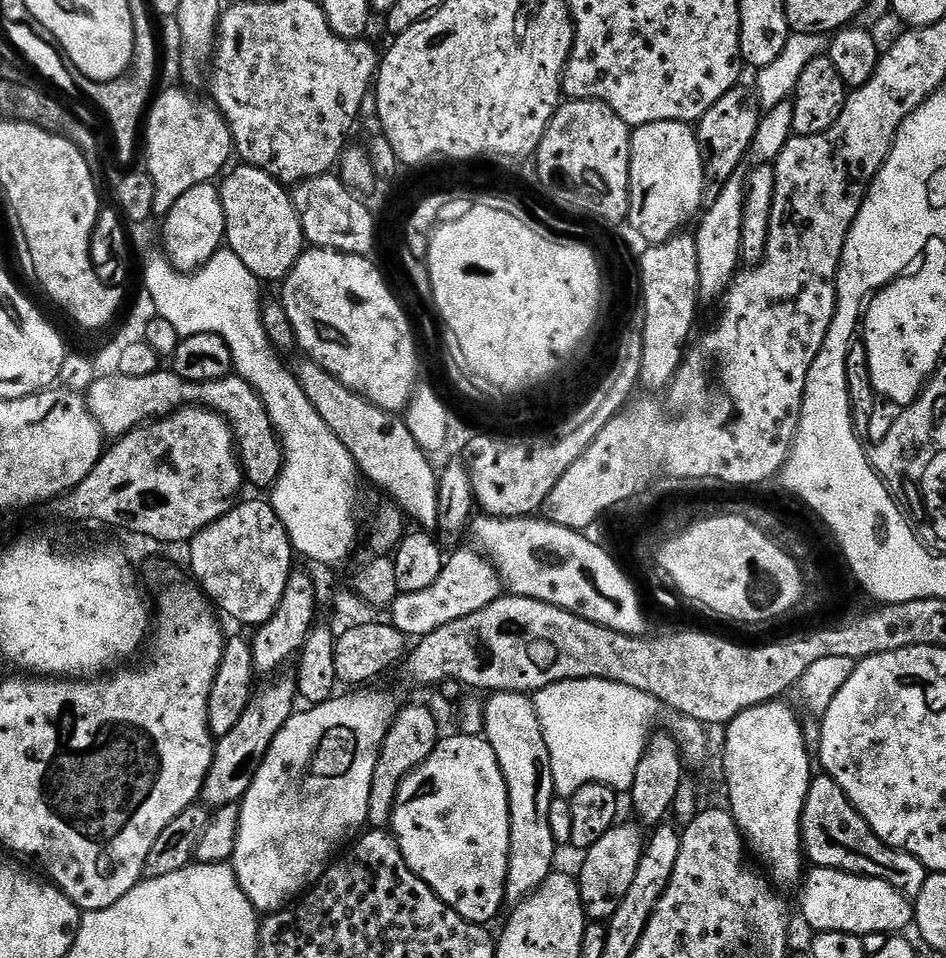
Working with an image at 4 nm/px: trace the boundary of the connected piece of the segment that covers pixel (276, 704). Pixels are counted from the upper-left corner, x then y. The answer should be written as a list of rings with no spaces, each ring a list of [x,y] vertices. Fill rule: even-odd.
[[[295,679],[280,680],[262,692],[257,691],[252,701],[246,706],[242,718],[238,718],[238,726],[230,730],[230,734],[219,737],[215,741],[212,754],[212,765],[204,779],[202,800],[209,809],[239,804],[254,782],[254,774],[260,761],[270,750],[270,742],[286,726],[292,713],[298,708],[298,693]]]

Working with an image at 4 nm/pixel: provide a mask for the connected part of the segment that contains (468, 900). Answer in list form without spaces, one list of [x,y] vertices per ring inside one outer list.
[[[445,735],[430,758],[402,782],[392,807],[390,832],[396,837],[402,858],[406,858],[406,866],[436,891],[443,904],[449,904],[471,924],[488,926],[506,900],[508,791],[487,738],[451,735]]]

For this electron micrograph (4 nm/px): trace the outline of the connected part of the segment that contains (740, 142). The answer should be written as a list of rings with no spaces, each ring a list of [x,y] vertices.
[[[744,86],[730,89],[722,98],[718,98],[718,102],[714,102],[714,106],[710,106],[710,110],[706,110],[706,114],[698,121],[695,133],[704,163],[704,179],[709,185],[722,185],[741,171],[740,163],[744,156],[746,160],[749,155],[761,115],[762,108],[757,97],[753,93],[751,96]]]

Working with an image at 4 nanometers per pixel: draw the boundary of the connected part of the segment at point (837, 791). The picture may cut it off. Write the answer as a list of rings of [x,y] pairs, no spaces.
[[[820,774],[808,788],[804,803],[804,813],[800,819],[800,839],[802,852],[817,868],[833,868],[839,872],[849,872],[855,876],[878,878],[890,882],[906,897],[915,898],[929,876],[924,863],[909,852],[892,848],[862,818],[862,814],[848,801],[848,795],[834,782],[831,776]]]

